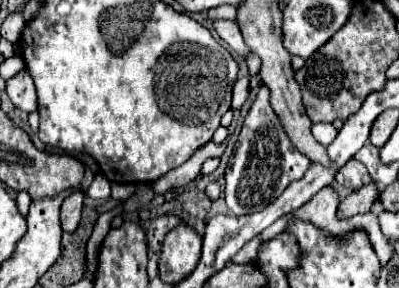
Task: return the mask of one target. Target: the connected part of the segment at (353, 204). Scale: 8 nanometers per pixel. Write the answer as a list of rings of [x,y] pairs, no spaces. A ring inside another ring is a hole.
[[[369,183],[357,191],[353,191],[349,197],[345,197],[337,209],[337,219],[347,219],[357,213],[369,213],[373,203],[377,201],[377,185]]]

